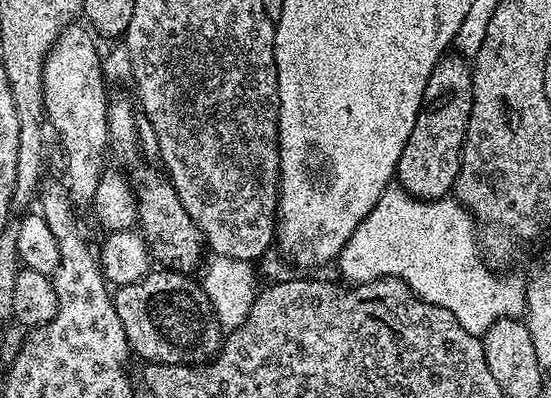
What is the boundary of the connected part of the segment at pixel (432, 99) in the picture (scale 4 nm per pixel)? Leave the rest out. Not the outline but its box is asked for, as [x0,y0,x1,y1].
[396,55,472,201]

